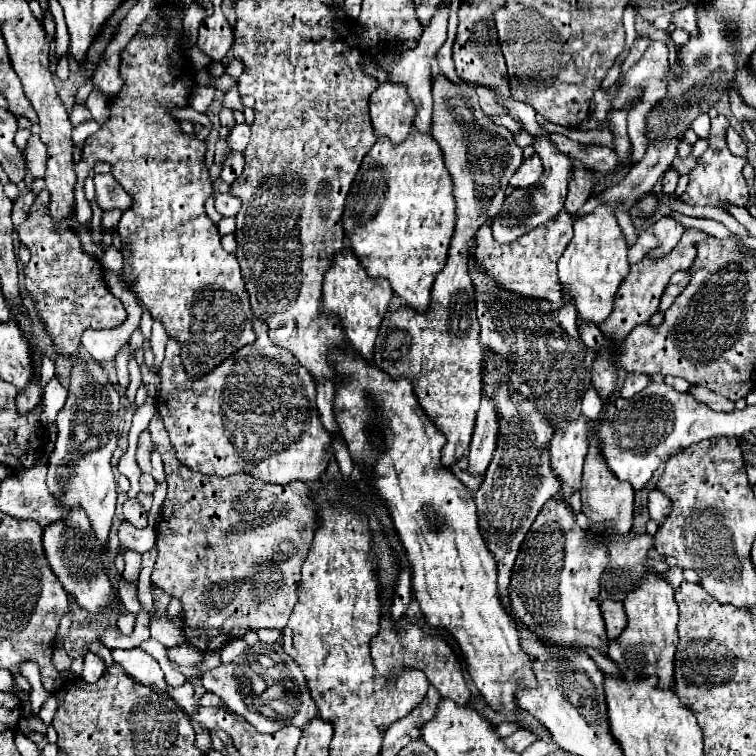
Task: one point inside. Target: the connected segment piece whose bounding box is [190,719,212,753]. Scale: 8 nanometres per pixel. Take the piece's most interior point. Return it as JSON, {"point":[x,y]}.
{"point":[203,741]}

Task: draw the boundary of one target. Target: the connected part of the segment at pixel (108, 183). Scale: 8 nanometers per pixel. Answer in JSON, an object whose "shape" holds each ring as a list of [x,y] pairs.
{"shape":[[[112,173],[94,175],[94,185],[96,185],[96,201],[104,211],[108,209],[128,211],[132,207],[132,197],[120,187],[120,183],[114,179]]]}

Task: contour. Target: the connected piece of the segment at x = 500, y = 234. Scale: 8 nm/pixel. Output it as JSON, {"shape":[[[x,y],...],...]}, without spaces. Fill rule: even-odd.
{"shape":[[[496,95],[496,101],[498,101],[498,105],[502,105],[508,111],[508,115],[516,123],[520,123],[520,127],[524,131],[528,131],[528,133],[532,133],[536,137],[534,149],[538,151],[538,157],[544,163],[544,175],[540,177],[536,187],[532,191],[530,189],[514,189],[514,191],[510,191],[506,195],[506,199],[504,199],[502,209],[498,211],[498,215],[494,215],[492,223],[490,223],[492,235],[494,235],[494,239],[498,243],[512,243],[514,239],[524,235],[526,231],[530,231],[534,227],[540,227],[546,221],[556,219],[560,215],[560,211],[564,209],[564,199],[566,199],[566,191],[568,191],[568,177],[570,177],[570,171],[574,167],[572,167],[570,159],[564,153],[560,153],[554,147],[554,143],[548,139],[548,133],[536,121],[536,111],[532,109],[532,105],[526,105],[526,103],[520,103],[520,101],[514,101],[510,97],[502,97],[502,95]]]}

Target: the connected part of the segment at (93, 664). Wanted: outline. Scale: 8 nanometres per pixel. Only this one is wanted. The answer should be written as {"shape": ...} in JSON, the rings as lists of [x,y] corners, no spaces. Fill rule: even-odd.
{"shape":[[[86,653],[86,655],[84,655],[82,679],[84,679],[86,683],[98,681],[98,679],[104,675],[104,671],[106,671],[106,665],[104,665],[104,661],[102,661],[98,655],[94,655],[94,653]]]}

